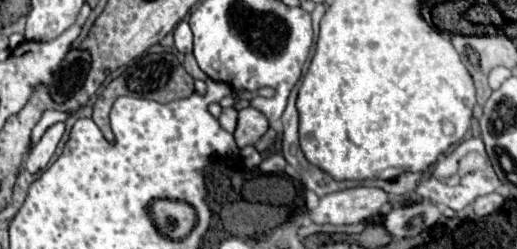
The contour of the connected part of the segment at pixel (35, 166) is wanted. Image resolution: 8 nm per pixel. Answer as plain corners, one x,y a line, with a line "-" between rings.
54,123
46,133
44,137
40,139
40,143
34,145
32,153
26,157
24,161
24,167
30,171
30,173
40,173
48,167
60,139
62,139
62,133
64,133
64,123

